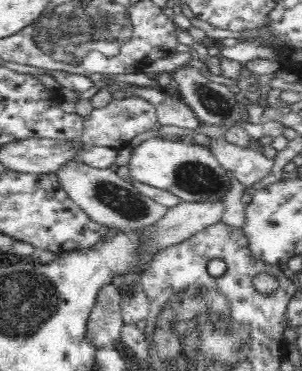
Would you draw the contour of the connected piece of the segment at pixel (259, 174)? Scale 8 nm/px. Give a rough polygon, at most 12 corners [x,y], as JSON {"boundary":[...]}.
{"boundary":[[211,138],[210,151],[246,189],[265,179],[274,159]]}

